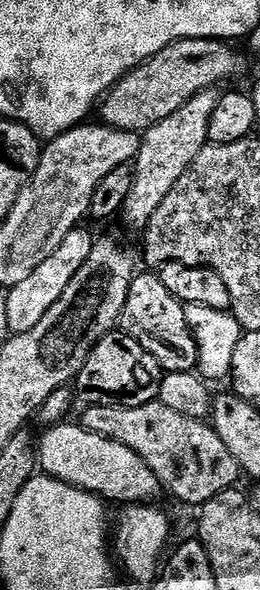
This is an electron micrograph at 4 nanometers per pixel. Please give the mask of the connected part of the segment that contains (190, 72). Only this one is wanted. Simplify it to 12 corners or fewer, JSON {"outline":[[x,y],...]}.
{"outline":[[182,38],[105,93],[100,123],[141,134],[244,70],[221,38]]}

